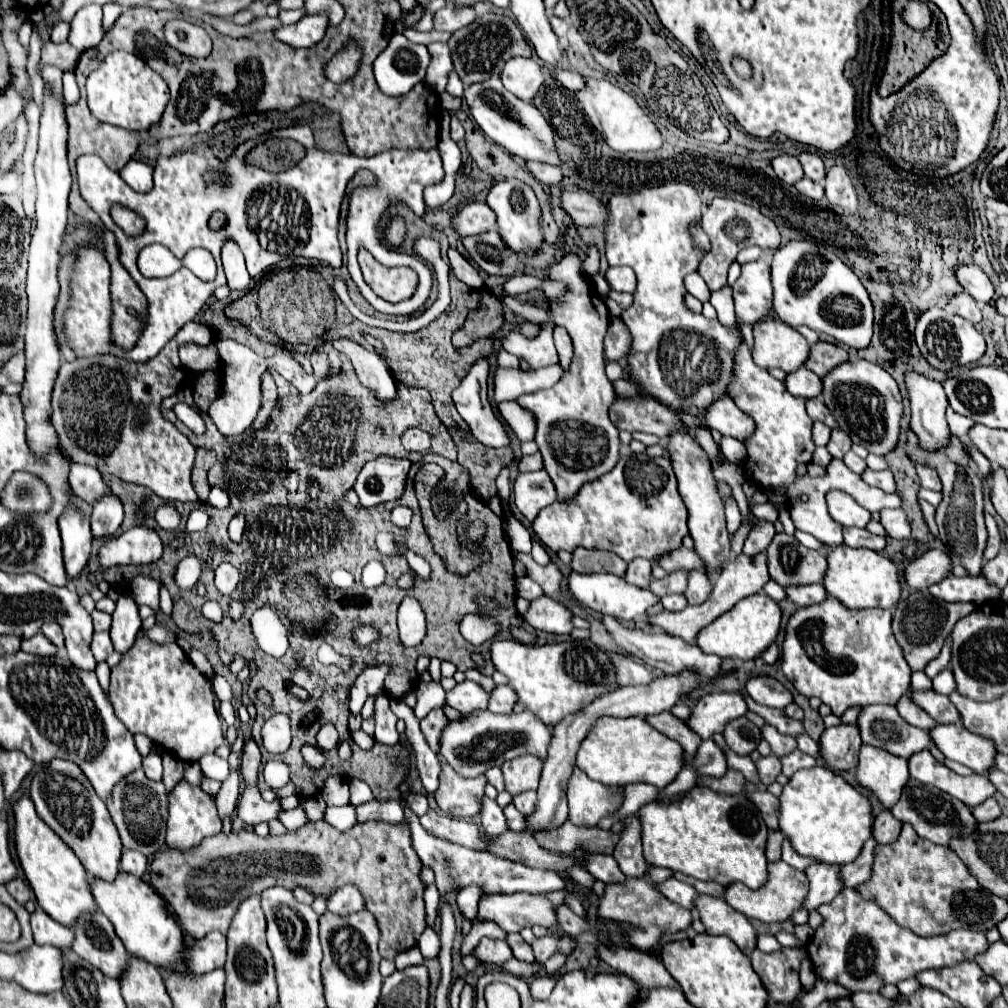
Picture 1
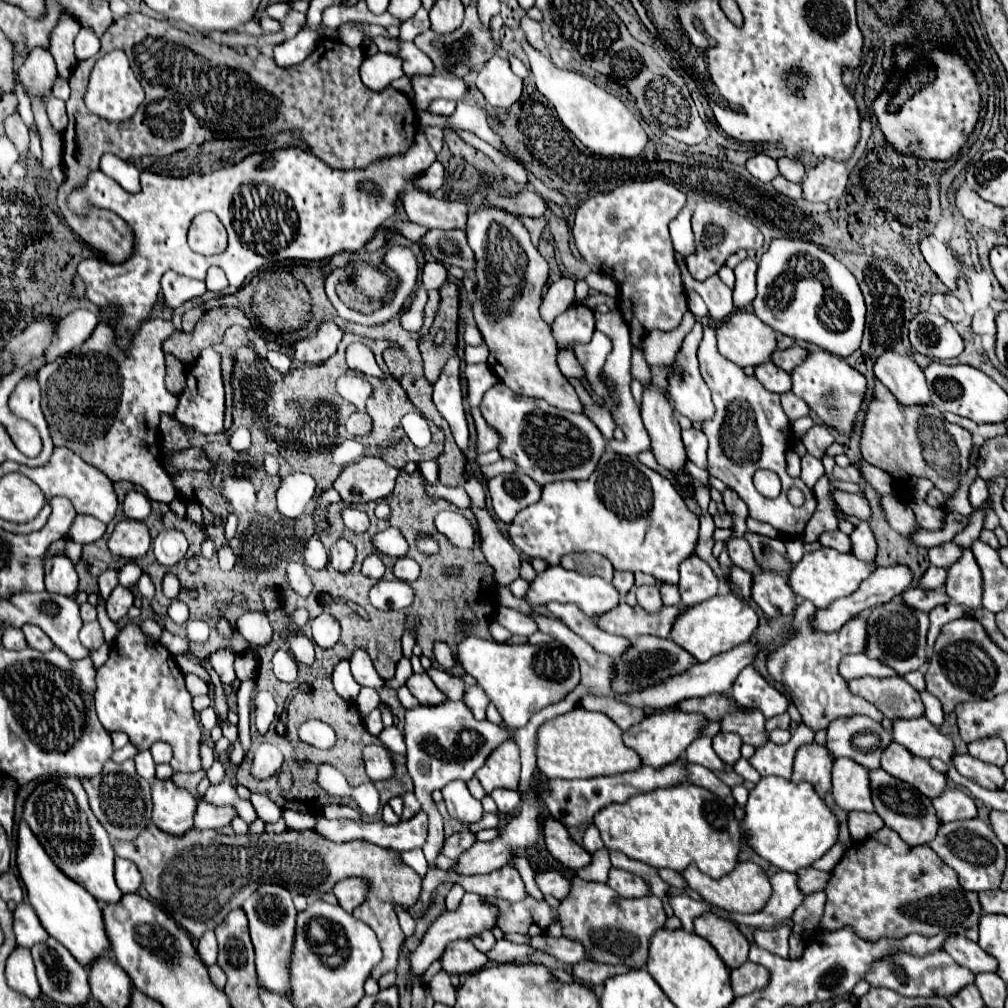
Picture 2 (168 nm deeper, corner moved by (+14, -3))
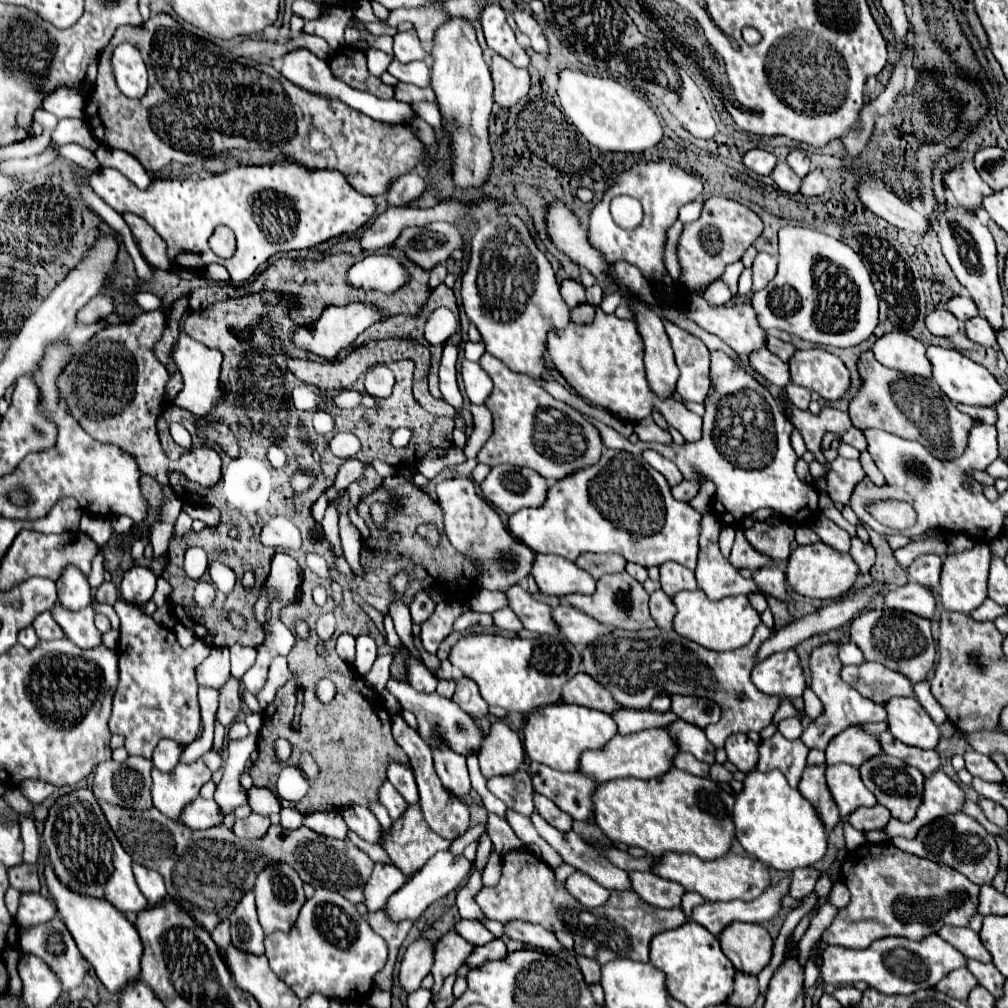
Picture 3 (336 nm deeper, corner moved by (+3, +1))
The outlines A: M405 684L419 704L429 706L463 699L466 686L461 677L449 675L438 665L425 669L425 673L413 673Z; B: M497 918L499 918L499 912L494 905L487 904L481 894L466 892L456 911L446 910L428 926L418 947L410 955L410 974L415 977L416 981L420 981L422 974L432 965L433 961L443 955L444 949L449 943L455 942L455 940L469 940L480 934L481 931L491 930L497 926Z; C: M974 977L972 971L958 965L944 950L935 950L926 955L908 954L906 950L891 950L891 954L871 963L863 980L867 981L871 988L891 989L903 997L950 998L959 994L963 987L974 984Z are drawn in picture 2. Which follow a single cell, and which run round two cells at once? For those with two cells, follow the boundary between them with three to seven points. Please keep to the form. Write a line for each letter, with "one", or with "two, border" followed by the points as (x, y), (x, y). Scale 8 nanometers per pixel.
A: two, border (425, 671), (435, 685), (447, 699)
B: one
C: one

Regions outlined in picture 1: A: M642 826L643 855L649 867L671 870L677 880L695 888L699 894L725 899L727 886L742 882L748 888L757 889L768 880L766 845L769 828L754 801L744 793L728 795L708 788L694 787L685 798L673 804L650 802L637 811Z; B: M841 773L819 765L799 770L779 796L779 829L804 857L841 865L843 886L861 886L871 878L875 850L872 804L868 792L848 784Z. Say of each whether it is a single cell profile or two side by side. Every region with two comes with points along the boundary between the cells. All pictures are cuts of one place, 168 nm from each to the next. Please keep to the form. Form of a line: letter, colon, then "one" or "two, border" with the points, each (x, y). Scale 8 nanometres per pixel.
A: two, border (673, 873), (681, 872), (701, 880), (711, 880), (726, 887)
B: two, border (873, 837), (870, 837), (862, 845), (861, 851), (853, 860), (841, 865)

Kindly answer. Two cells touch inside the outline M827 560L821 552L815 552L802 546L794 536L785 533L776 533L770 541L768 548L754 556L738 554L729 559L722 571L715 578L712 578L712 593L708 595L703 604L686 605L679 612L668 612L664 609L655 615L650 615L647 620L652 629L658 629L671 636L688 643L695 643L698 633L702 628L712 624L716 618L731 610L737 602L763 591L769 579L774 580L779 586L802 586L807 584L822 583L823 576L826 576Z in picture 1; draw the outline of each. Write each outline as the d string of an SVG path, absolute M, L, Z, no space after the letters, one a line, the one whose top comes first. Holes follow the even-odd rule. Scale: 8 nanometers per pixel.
M776 533L765 552L769 579L784 589L822 583L823 576L826 576L825 555L802 546L794 536Z
M765 551L754 556L747 556L745 553L738 554L726 562L720 574L712 578L712 593L708 595L703 604L686 605L686 608L679 612L668 612L664 609L662 612L650 615L647 618L649 626L652 629L667 632L667 634L676 636L688 643L695 643L696 637L698 637L698 633L702 631L702 628L712 624L716 618L731 610L742 598L763 591L764 585L768 581L769 572L767 572L767 555Z

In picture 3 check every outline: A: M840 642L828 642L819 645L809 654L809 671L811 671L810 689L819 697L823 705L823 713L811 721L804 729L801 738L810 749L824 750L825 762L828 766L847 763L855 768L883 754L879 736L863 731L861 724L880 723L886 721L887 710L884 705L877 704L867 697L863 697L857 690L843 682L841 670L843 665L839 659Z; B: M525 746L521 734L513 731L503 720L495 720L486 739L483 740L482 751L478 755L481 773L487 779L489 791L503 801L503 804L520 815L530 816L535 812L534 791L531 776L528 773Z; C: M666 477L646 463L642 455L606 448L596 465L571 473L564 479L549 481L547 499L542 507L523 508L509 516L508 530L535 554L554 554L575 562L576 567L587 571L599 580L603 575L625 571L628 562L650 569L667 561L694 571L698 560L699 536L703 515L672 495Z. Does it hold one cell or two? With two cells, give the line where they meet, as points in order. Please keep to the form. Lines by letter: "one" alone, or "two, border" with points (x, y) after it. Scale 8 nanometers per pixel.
A: two, border (859, 725), (851, 724), (841, 730), (824, 749)
B: two, border (525, 767), (517, 769), (512, 774), (502, 774), (487, 779)
C: two, border (575, 561), (583, 552), (590, 551), (617, 552), (627, 562)

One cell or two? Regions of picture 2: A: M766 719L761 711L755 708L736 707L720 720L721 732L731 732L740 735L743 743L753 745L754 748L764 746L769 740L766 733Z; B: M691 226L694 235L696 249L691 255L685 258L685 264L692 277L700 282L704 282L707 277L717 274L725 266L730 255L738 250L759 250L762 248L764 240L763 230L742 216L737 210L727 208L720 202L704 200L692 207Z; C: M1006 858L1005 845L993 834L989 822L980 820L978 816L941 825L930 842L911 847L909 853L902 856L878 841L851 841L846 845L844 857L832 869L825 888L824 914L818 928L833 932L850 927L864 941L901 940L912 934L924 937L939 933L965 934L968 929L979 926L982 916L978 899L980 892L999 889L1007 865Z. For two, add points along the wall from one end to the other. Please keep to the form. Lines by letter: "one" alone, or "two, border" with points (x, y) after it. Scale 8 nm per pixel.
A: one
B: one
C: two, border (924, 844), (952, 869), (963, 888), (979, 893)

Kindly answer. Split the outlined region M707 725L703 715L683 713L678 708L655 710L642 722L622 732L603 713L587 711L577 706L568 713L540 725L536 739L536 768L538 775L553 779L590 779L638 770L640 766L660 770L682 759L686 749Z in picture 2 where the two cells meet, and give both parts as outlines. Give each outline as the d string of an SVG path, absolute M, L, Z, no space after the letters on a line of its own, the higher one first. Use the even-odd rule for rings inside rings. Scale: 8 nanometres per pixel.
M577 706L568 713L540 725L536 739L536 768L538 775L553 779L590 779L638 770L640 756L625 747L622 731L603 713L587 711Z
M678 708L670 710L655 710L654 713L644 716L642 722L631 725L622 733L622 742L625 747L634 750L640 756L641 766L653 767L660 770L682 759L686 749L694 739L699 738L699 732L707 725L703 715L683 713Z

